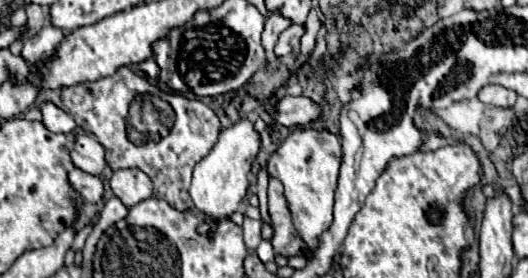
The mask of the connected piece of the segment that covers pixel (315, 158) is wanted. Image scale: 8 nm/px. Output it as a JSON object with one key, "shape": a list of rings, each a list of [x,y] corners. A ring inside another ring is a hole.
{"shape":[[[297,126],[279,144],[267,162],[269,176],[279,178],[285,186],[285,198],[293,216],[293,226],[311,252],[319,248],[319,236],[327,232],[333,220],[335,188],[339,180],[341,160],[343,150],[339,134],[333,134],[329,130],[315,130],[311,126]]]}

